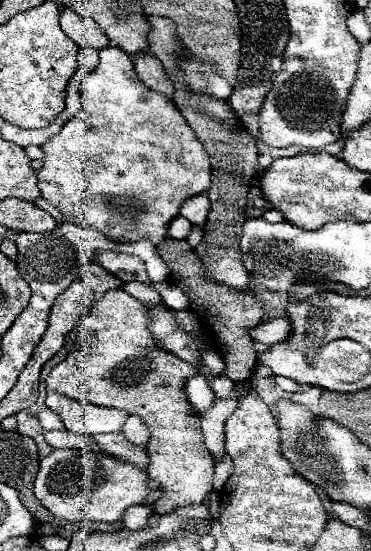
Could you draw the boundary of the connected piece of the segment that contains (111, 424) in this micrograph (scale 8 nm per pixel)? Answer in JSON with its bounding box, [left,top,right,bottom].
[46,391,126,435]

